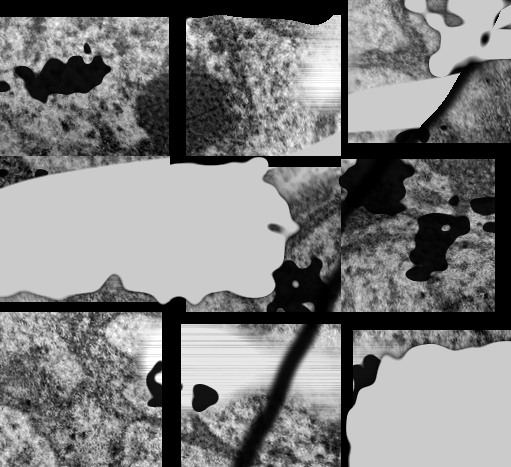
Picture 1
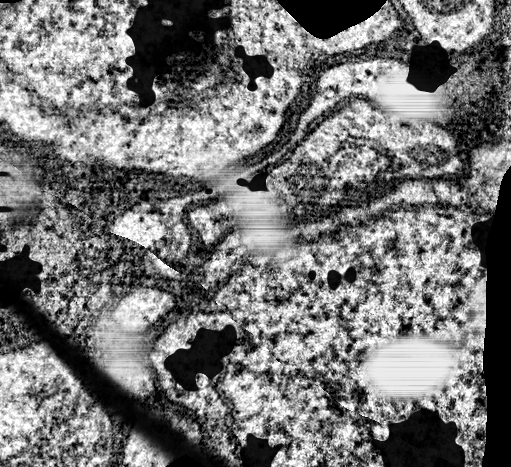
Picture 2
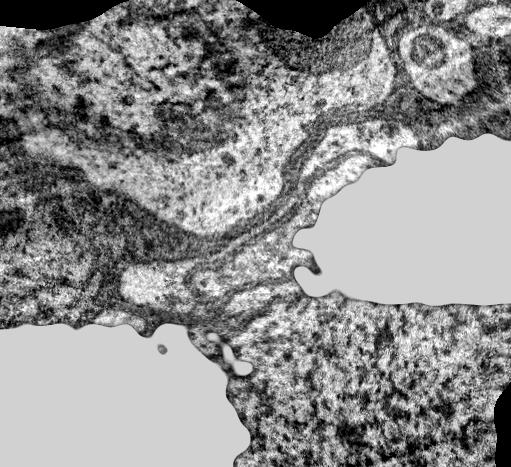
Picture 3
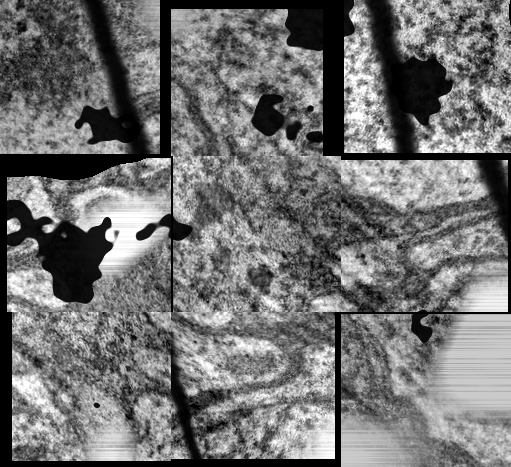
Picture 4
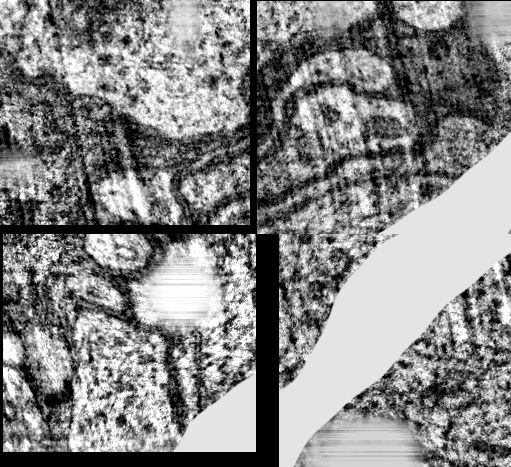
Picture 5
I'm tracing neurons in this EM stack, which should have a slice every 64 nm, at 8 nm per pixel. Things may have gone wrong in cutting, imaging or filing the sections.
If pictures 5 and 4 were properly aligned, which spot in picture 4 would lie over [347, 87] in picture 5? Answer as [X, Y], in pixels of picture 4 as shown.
[20, 306]

